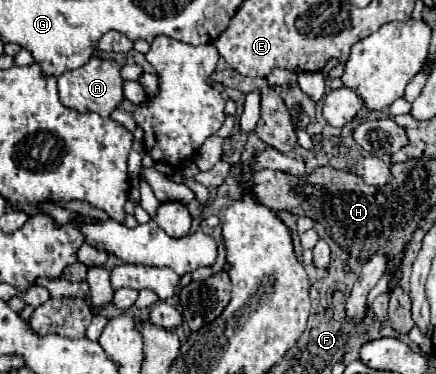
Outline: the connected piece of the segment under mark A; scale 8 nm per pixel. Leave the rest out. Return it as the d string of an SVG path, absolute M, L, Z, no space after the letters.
M92 57L86 65L66 71L64 75L58 77L58 93L60 93L60 103L64 107L76 109L80 113L98 113L102 117L110 117L110 113L116 109L116 105L124 99L122 93L122 83L124 79L120 77L120 65L112 59L102 59L102 57Z

